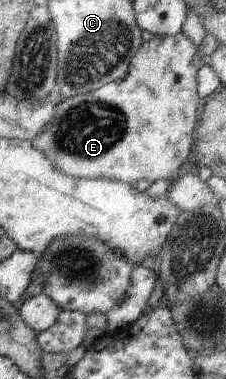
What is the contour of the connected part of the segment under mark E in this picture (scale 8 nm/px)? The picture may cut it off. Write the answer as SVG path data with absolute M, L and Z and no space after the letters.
M182 33L160 37L142 43L140 51L132 60L131 69L124 79L104 85L98 91L78 95L74 99L65 98L56 109L56 119L50 123L36 141L34 148L40 149L62 173L76 179L118 179L135 186L138 181L148 179L178 178L178 171L193 152L192 144L199 127L204 100L199 94L198 74L208 59L202 56L199 47L192 44Z

